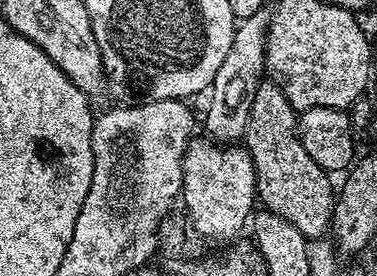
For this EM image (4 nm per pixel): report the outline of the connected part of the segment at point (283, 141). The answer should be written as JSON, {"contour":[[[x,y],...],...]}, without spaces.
{"contour":[[[274,82],[260,83],[259,89],[253,94],[253,106],[249,106],[249,126],[247,127],[247,134],[245,137],[245,147],[251,153],[251,161],[255,167],[255,191],[257,193],[257,200],[266,211],[277,214],[281,218],[285,218],[285,222],[291,222],[293,226],[301,232],[301,234],[308,238],[319,238],[324,235],[331,227],[331,212],[335,208],[335,197],[337,195],[336,189],[331,188],[332,177],[321,166],[317,166],[317,162],[313,162],[313,158],[309,158],[309,153],[306,152],[305,146],[301,146],[301,138],[299,137],[299,121],[297,113],[293,105],[287,101],[282,88]]]}

